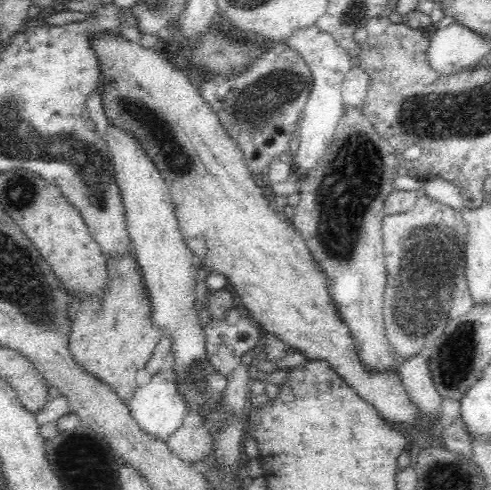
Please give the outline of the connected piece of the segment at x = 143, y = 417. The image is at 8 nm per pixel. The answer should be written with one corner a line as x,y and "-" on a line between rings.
174,371
154,375
146,386
137,388
127,405
129,406
130,414
138,423
138,427
148,435
166,444
169,436
172,436
182,426
183,420
187,415
184,399
182,399
182,395
178,395
178,389
176,389

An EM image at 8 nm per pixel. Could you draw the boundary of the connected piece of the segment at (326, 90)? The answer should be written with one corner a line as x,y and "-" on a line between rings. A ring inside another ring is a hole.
315,24
303,29
296,30
288,38
287,44
293,52
305,60
305,64
308,65
313,76
312,90
307,98
307,104
298,126
296,154
292,158
292,167
296,178
302,177
309,170
312,170
333,141
338,122
344,116
341,99
342,82
346,73
350,72
353,66
351,56
336,43
336,40
328,32
319,30

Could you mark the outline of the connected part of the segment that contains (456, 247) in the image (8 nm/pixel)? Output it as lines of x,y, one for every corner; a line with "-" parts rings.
420,193
410,210
384,216
381,237
387,274
383,300
386,336
392,350
406,360
426,353
451,320
465,315
473,307
465,277
467,228
461,212

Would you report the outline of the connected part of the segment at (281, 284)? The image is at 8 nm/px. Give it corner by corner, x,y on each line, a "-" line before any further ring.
120,34
91,35
89,44
100,69
94,90
101,97
108,123
130,132
138,139
144,155
152,159
171,192
185,243
193,256
200,260
201,266
226,278
263,333
275,335
308,360
330,363
366,402
376,407
387,423
418,424
420,409
406,395
400,375
394,371
370,373
362,365
352,335
328,292
326,273
318,266
290,219
284,213
274,211
270,192
256,185
252,173
246,168
243,152
226,135
217,115
188,75
166,59
161,51
146,50

